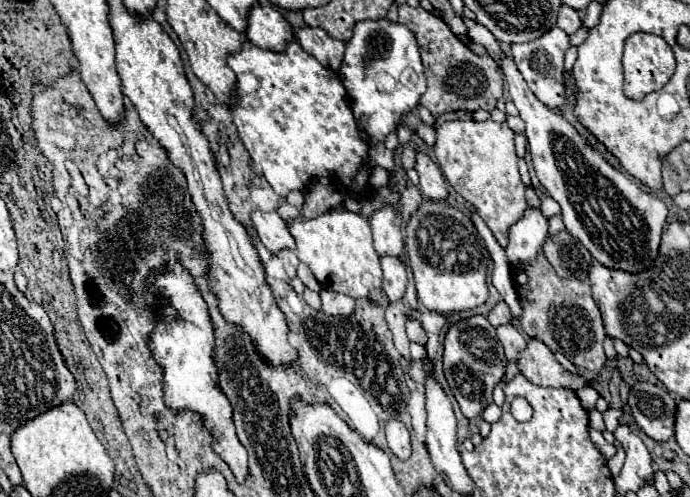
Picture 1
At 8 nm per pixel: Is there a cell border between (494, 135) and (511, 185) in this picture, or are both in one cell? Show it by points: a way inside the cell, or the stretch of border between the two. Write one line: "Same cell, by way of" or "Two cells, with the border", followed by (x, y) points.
Same cell, by way of (513, 178)

